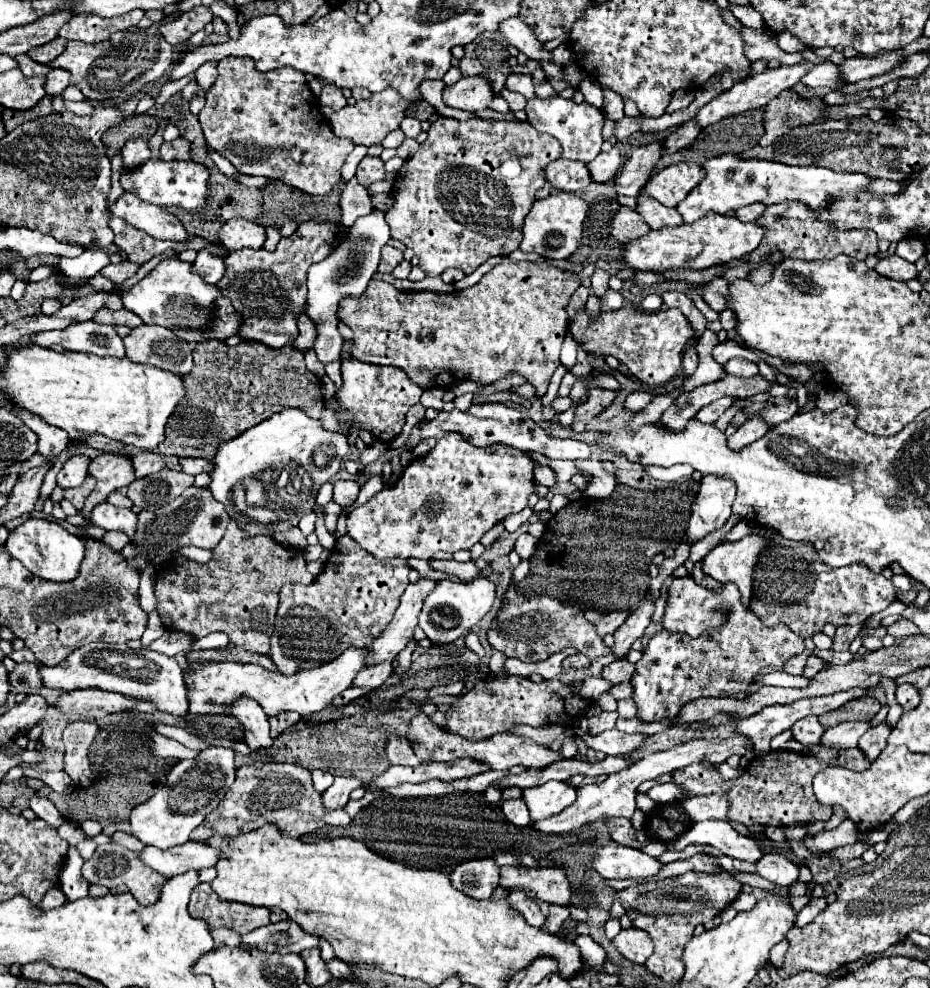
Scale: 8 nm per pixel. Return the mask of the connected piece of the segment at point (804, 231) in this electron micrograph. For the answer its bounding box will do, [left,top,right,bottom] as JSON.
[745,202,879,286]

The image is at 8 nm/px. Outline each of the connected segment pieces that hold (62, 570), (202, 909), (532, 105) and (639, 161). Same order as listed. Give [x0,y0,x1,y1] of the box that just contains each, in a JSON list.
[[5,518,85,582],[189,882,269,934],[525,96,605,162],[615,142,663,196]]

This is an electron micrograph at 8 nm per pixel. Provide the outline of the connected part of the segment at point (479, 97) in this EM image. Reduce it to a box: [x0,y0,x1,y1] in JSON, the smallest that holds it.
[443,76,493,112]

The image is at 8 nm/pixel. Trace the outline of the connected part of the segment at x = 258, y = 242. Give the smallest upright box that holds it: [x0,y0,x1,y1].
[217,218,265,252]

